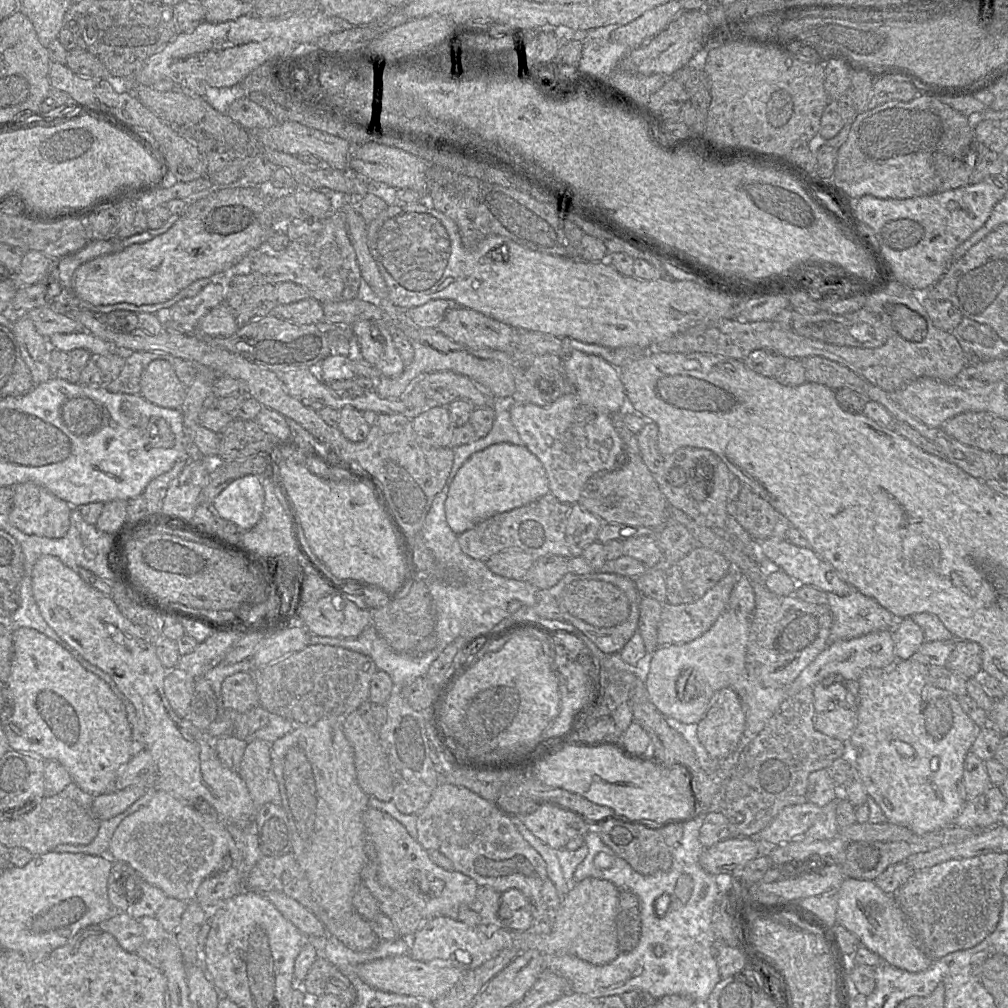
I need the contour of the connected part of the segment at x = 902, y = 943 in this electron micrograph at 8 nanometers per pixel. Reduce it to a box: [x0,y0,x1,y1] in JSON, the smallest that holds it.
[837,878,933,972]

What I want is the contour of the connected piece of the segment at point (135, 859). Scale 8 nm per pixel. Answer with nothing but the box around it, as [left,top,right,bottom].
[107,791,244,902]

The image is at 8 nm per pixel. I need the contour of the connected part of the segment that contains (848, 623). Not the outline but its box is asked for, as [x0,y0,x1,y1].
[827,590,897,644]

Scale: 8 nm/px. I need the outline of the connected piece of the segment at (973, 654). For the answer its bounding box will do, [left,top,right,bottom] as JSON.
[945,640,982,678]

